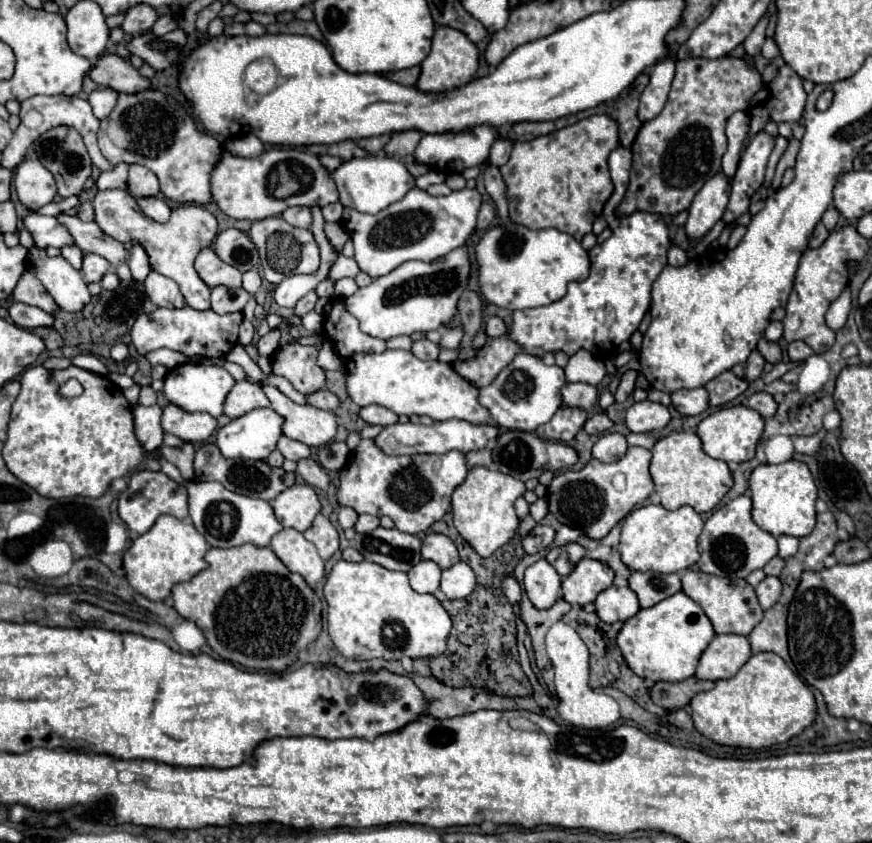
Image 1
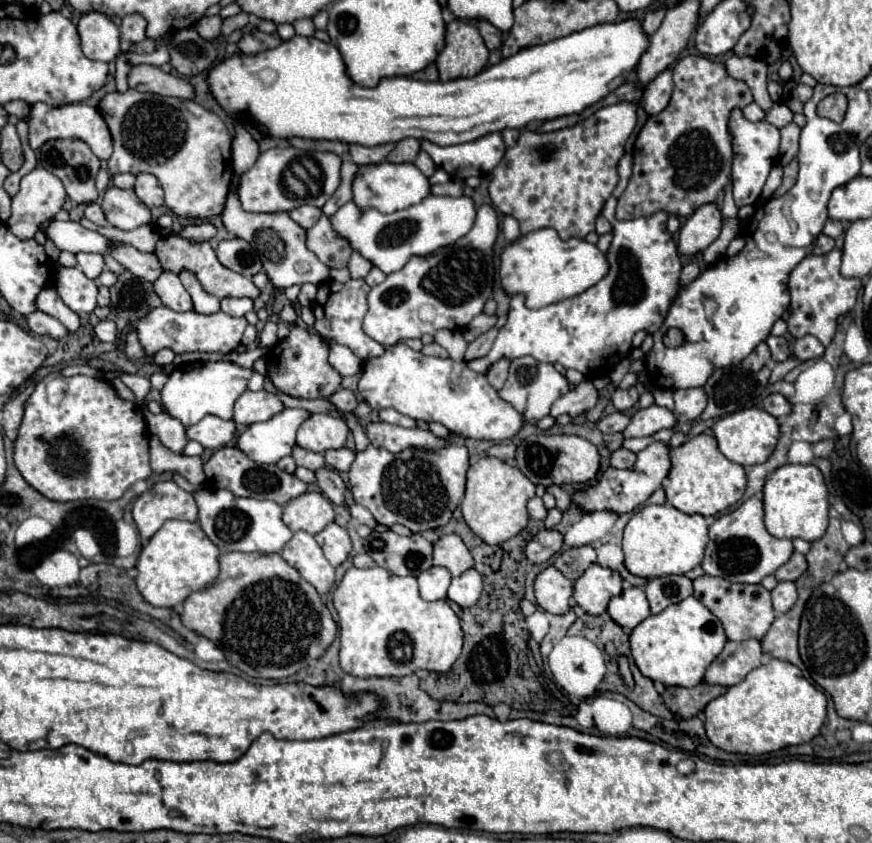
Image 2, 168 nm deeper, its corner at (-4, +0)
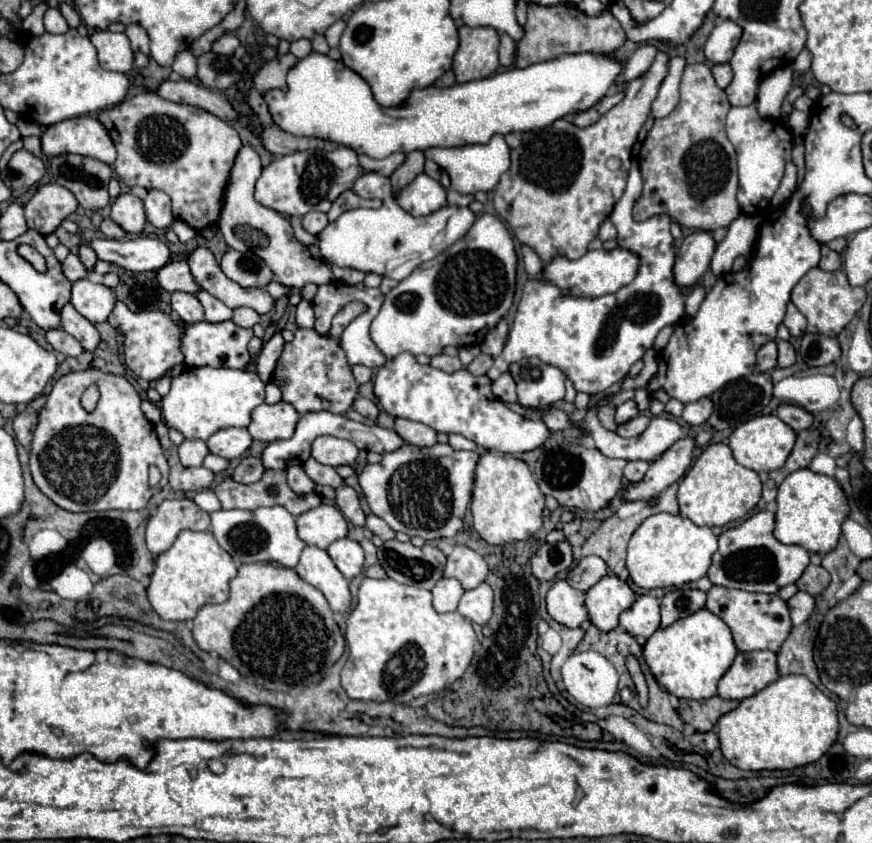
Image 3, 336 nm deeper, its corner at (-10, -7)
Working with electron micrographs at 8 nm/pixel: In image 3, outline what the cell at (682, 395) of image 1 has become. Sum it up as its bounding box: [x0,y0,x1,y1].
[681,398,713,426]

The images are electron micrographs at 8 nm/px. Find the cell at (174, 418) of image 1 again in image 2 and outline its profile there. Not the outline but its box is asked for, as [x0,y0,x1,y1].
[187,415,235,449]

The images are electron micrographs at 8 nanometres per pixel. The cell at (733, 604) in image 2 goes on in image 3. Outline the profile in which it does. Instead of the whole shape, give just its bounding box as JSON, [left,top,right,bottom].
[705,586,793,652]

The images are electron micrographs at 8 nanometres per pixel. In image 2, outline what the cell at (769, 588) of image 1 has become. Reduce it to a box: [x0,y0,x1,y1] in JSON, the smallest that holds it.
[771,581,797,613]

